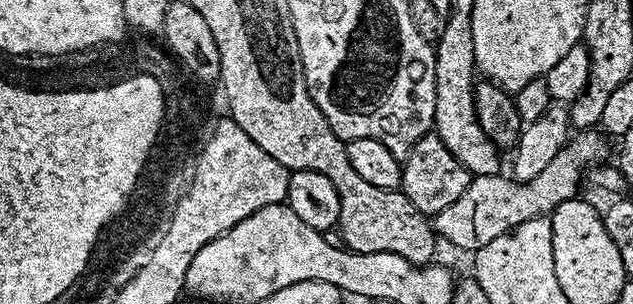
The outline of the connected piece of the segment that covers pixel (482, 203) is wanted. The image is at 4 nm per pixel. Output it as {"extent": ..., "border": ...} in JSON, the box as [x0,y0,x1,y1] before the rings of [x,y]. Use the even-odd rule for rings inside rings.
{"extent":[431,128,611,252],"border":[[[597,128],[574,133],[564,148],[557,153],[555,160],[551,160],[551,164],[547,164],[547,168],[543,168],[543,172],[539,172],[539,176],[535,176],[535,180],[530,182],[514,182],[512,177],[505,175],[504,178],[504,173],[501,172],[476,175],[463,192],[463,196],[455,200],[455,204],[432,215],[431,225],[434,231],[459,249],[476,252],[524,221],[548,215],[568,198],[578,197],[577,185],[585,174],[585,166],[596,167],[608,159],[605,158],[608,154],[610,157],[611,146],[609,150],[605,141],[606,135]]]}

